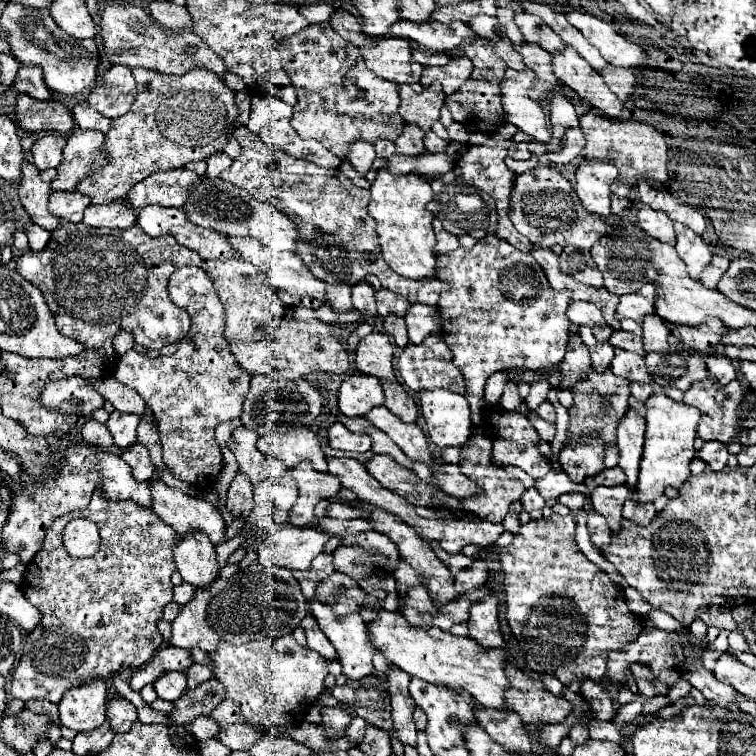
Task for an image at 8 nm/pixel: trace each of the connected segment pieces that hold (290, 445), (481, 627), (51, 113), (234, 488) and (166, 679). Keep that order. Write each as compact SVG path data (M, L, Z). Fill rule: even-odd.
M296 427L288 433L272 433L262 435L258 439L258 449L264 455L282 459L286 467L296 467L302 461L310 461L314 469L328 471L324 451L316 439L316 435L308 427Z
M494 596L484 597L484 601L472 605L468 619L468 633L484 647L502 647L504 637L498 621L498 601Z
M20 95L16 103L16 117L26 131L52 131L68 135L70 109L60 101L40 101L28 95Z
M242 471L236 473L234 481L228 487L226 507L234 517L246 517L252 509L252 483Z
M170 671L154 681L154 689L156 689L158 697L162 697L166 701L176 701L186 691L186 687L188 687L186 675L182 675L180 671Z

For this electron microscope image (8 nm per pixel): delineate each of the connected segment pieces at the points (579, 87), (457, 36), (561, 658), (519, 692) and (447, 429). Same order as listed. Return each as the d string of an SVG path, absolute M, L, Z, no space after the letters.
M570 45L562 53L552 55L552 65L556 77L574 89L584 101L588 101L592 107L598 107L608 117L620 117L624 111L624 103L606 87L602 75L594 71L586 59L582 59Z
M401 19L392 26L392 36L412 39L416 45L434 51L434 53L452 53L462 49L464 41L474 41L478 35L470 31L470 27L462 21L454 21L450 25L442 25L438 21L430 23L414 23L414 21Z
M552 513L550 517L542 517L538 521L532 519L522 525L514 541L508 547L500 549L508 607L506 619L532 671L538 671L542 675L554 675L564 685L570 685L572 681L580 683L584 679L602 683L606 675L608 653L616 649L622 651L632 641L636 641L636 637L644 631L644 619L628 609L624 601L624 591L616 587L608 579L608 575L604 575L592 561L586 559L586 555L576 545L574 533L576 523L572 515L560 517Z
M514 665L506 667L506 675L510 679L506 701L524 723L562 723L572 711L564 697L554 697L542 681L526 677Z
M446 389L418 393L422 415L428 425L428 437L438 447L464 445L470 437L470 405L468 401Z

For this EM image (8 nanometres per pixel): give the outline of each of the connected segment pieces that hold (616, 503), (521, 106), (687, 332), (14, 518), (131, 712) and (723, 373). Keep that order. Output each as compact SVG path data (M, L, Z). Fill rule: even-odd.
M596 487L590 493L590 499L594 501L594 511L598 511L600 515L604 515L608 519L608 527L612 531L620 531L622 529L622 501L616 499L616 487Z
M502 95L502 107L506 113L506 121L516 125L532 139L544 143L552 139L542 107L528 95Z
M708 319L698 327L678 327L680 339L694 351L708 351L710 347L722 343L722 335L726 335L726 325L718 319Z
M86 443L72 445L64 451L64 459L58 465L58 473L46 481L34 481L28 479L30 483L24 483L22 493L14 497L10 517L6 521L6 529L2 533L4 547L12 553L16 553L22 563L28 563L36 551L40 549L44 531L50 527L50 523L66 515L74 509L84 509L90 503L90 495L96 489L98 483L102 483L106 499L120 501L120 499L130 499L134 503L140 503L140 507L152 509L152 491L150 491L150 481L138 483L130 475L130 467L116 455L112 453L102 453L96 447L90 447Z
M116 699L108 707L108 721L116 733L130 731L132 723L138 719L136 707L126 699Z
M724 355L706 357L706 367L708 367L710 375L714 375L722 385L726 385L726 383L730 383L732 379L738 377L734 361L730 357L724 357Z

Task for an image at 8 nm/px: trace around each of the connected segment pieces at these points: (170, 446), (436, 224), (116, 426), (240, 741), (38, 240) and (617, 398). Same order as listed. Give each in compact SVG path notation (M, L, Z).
M178 267L170 275L168 293L192 317L192 327L180 341L178 351L170 357L150 359L130 349L118 361L114 377L136 389L152 409L160 431L164 463L172 469L174 477L190 485L198 483L198 487L208 487L218 481L222 471L222 451L214 429L242 415L242 403L246 391L250 391L250 375L238 367L228 341L222 337L224 307L208 273L200 267Z
M434 217L432 221L432 227L436 231L436 253L442 255L442 253L448 253L448 251L454 251L458 247L458 237L448 233L444 227L442 227L442 221L438 217Z
M112 411L106 427L110 429L114 437L114 445L126 449L136 441L136 429L140 423L140 415L136 413L122 413L122 411Z
M232 723L226 727L220 727L216 739L220 743L224 743L226 747L230 747L232 751L246 751L250 749L260 737L264 737L262 729L254 729L248 727L244 723Z
M36 223L26 225L24 231L26 231L26 235L28 235L28 241L30 241L30 249L32 249L32 251L42 251L42 249L48 245L48 241L50 241L50 233L44 231L44 229L42 229L40 225L36 225Z
M610 369L604 373L592 371L586 381L576 383L572 389L574 395L574 407L570 409L570 429L568 435L578 439L584 433L598 431L606 443L614 443L614 431L618 429L618 423L628 411L628 397L630 397L630 383L626 379L616 377Z

